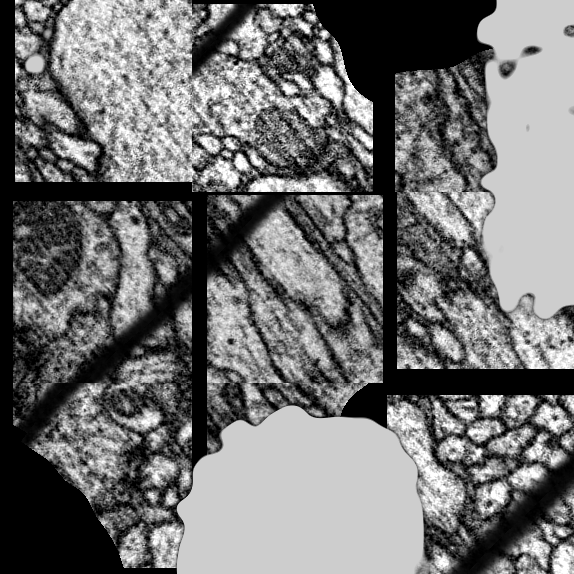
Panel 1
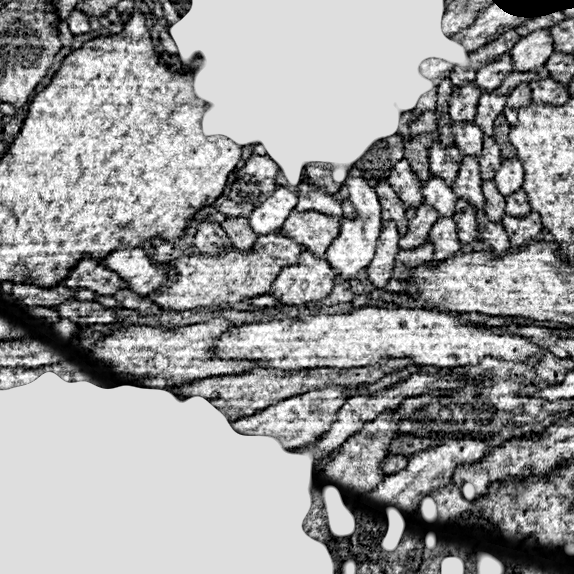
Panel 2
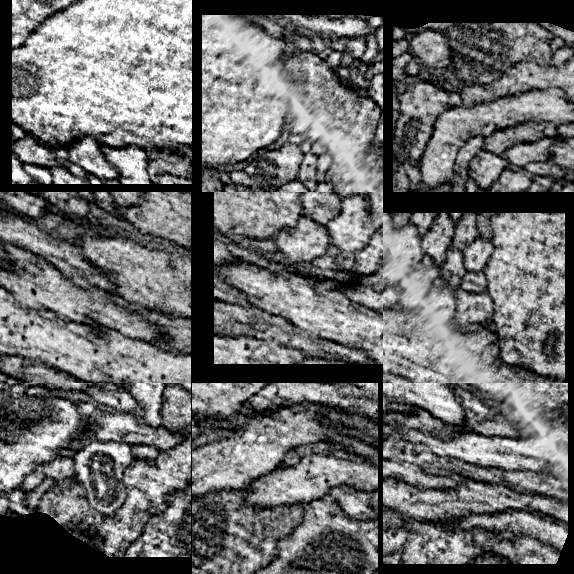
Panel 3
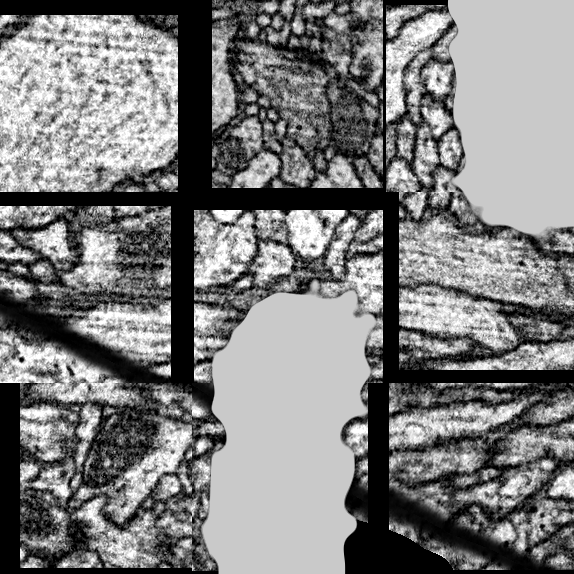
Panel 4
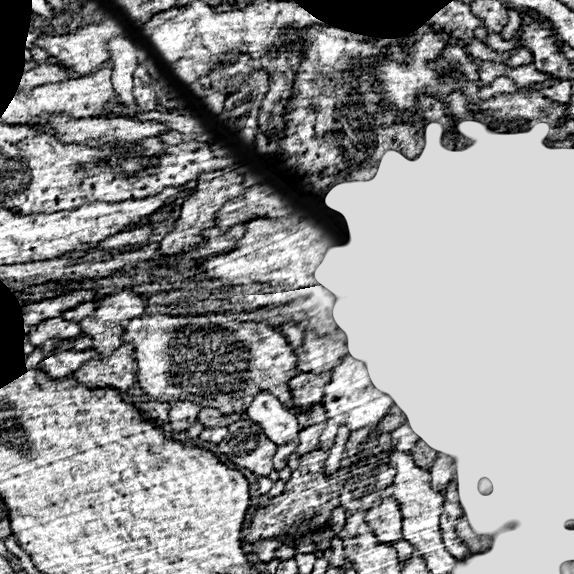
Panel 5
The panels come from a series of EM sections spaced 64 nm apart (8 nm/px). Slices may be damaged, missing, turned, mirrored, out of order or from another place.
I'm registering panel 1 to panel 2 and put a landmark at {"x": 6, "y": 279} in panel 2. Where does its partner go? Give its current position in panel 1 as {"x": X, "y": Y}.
{"x": 330, "y": 409}

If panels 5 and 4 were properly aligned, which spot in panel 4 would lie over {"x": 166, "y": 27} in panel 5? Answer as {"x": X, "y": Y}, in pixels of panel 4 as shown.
{"x": 119, "y": 555}

